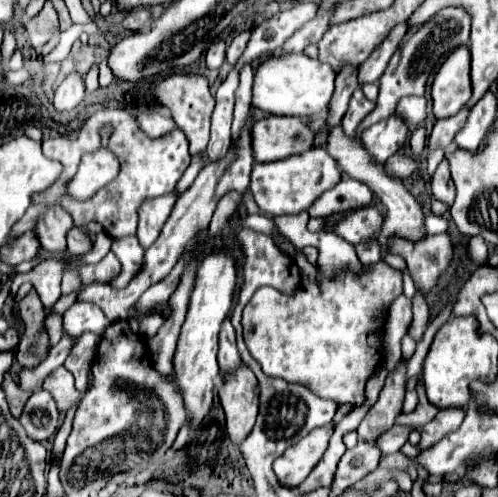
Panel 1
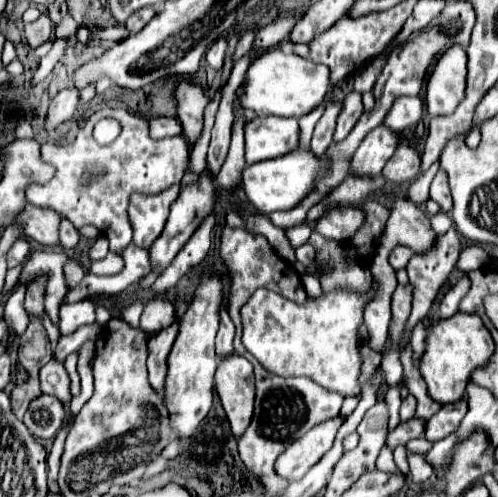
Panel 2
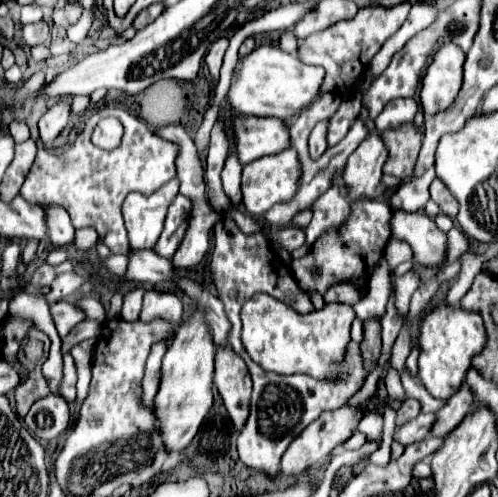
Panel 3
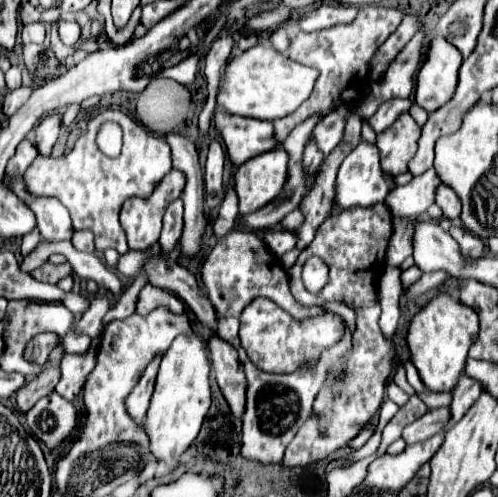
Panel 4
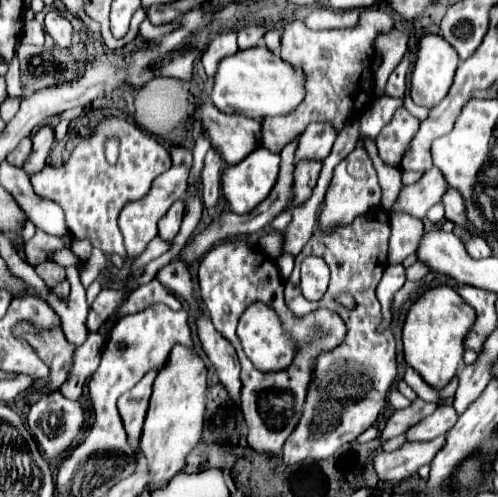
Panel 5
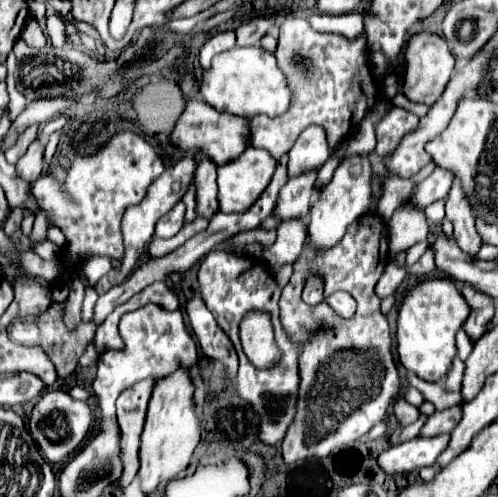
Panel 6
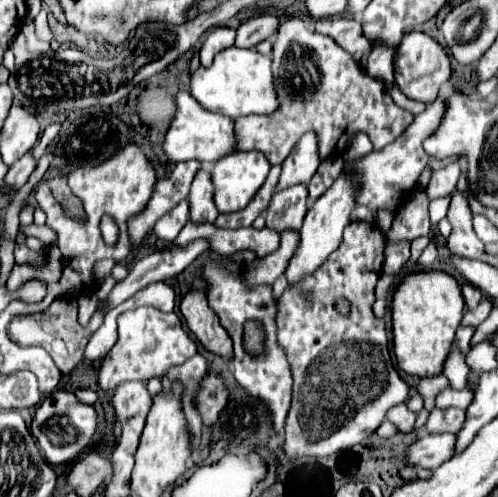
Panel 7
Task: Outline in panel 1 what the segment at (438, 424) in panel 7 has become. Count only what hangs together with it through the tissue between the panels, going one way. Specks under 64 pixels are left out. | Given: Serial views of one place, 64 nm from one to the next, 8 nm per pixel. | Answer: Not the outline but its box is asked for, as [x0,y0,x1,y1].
[376,426,412,454]

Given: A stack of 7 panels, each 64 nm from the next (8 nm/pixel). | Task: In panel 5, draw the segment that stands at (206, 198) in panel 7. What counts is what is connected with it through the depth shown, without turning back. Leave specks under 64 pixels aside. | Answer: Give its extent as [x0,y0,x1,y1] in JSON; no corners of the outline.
[200,148,222,208]

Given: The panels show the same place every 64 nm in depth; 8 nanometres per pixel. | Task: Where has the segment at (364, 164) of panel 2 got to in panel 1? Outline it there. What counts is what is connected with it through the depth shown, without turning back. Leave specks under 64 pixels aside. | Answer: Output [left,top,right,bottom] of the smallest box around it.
[360,114,408,162]

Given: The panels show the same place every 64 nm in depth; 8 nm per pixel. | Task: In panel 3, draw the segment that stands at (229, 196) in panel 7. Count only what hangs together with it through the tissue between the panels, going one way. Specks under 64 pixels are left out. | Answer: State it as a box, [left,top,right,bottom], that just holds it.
[242,148,302,216]

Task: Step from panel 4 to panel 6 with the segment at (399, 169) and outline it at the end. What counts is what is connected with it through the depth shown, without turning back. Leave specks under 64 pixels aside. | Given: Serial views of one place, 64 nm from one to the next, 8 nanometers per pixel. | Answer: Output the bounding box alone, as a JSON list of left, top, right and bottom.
[376,106,420,156]

